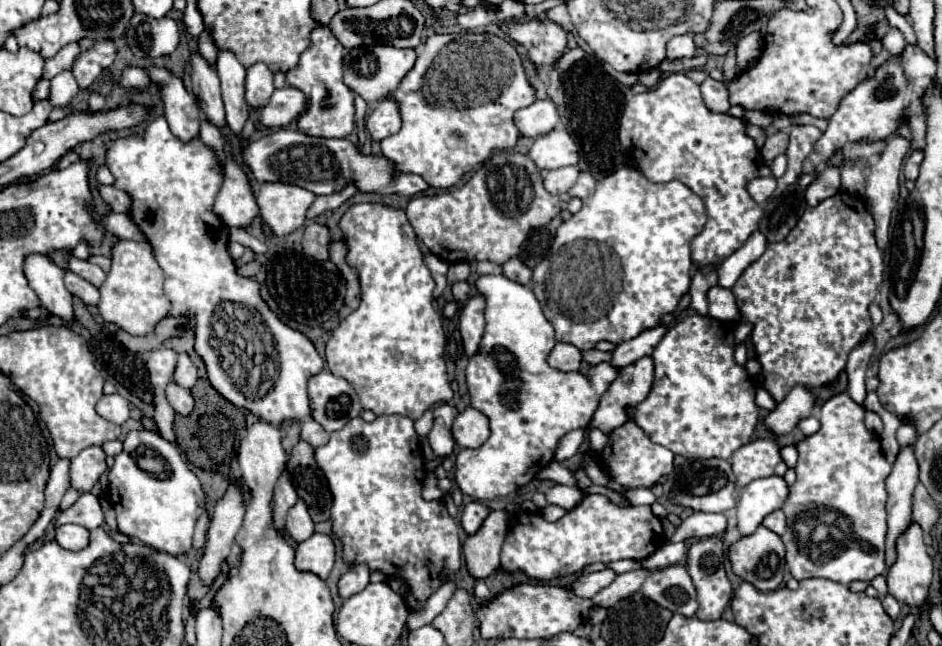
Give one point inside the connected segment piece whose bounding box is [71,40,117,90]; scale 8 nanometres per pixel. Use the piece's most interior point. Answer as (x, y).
(90, 63)

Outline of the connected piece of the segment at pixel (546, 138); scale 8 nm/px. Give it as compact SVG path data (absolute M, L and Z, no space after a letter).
M555 128L535 140L529 150L529 158L541 170L555 170L577 164L577 144L563 128Z

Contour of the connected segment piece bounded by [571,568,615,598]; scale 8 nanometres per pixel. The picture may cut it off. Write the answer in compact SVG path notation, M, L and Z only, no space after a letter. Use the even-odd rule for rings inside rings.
M605 568L601 572L591 572L591 574L577 578L573 582L571 590L581 598L593 598L593 594L597 594L597 590L609 586L609 582L613 582L613 578L615 578L615 572L609 568Z

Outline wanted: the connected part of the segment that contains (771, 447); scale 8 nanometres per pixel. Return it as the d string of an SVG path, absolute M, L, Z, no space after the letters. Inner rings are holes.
M757 438L731 456L737 490L743 490L751 480L773 476L775 466L781 462L781 446L775 438Z

